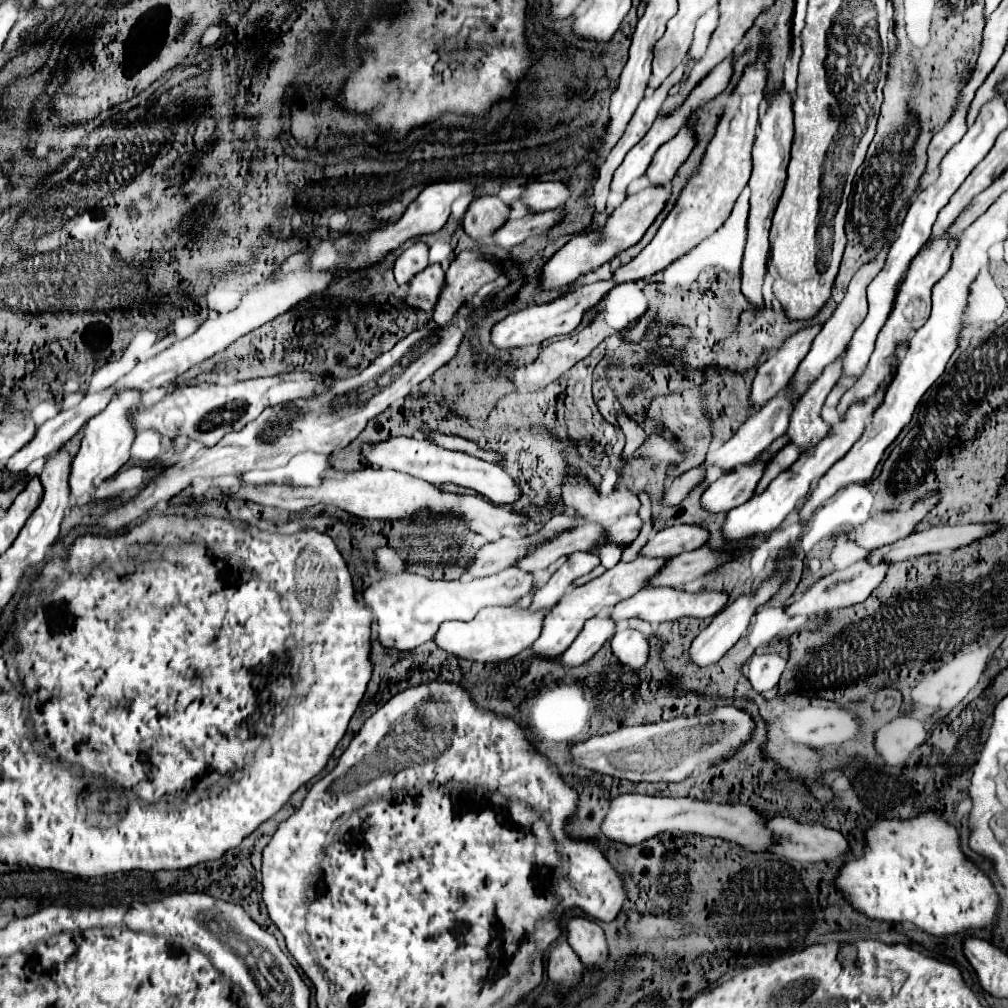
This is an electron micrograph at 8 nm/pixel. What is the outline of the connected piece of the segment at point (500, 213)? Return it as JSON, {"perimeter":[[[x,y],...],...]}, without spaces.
{"perimeter":[[[479,197],[471,203],[463,217],[463,227],[469,237],[491,237],[509,217],[511,207],[499,197]]]}

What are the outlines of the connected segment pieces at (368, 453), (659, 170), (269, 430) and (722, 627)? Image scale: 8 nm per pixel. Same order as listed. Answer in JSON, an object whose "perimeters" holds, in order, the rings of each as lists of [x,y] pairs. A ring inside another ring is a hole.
{"perimeters":[[[[391,437],[381,443],[365,443],[361,447],[361,457],[369,465],[377,465],[381,469],[393,469],[399,473],[413,475],[417,479],[425,479],[433,485],[441,483],[455,483],[477,493],[485,495],[495,505],[513,505],[521,499],[521,487],[513,481],[513,477],[499,465],[491,465],[471,455],[463,455],[459,451],[447,451],[427,439],[421,437]]],[[[683,125],[679,129],[679,133],[673,139],[669,139],[667,143],[663,143],[659,147],[659,151],[655,153],[655,157],[647,169],[647,177],[651,179],[651,183],[661,185],[661,183],[667,183],[669,179],[673,179],[677,169],[687,161],[687,157],[695,149],[695,145],[697,145],[697,139],[695,139],[693,125]]],[[[465,305],[455,315],[453,323],[437,329],[419,329],[399,341],[391,351],[379,355],[365,371],[355,377],[341,379],[325,387],[321,395],[313,399],[295,399],[295,403],[285,403],[281,407],[265,407],[265,411],[253,421],[247,423],[241,431],[231,431],[217,445],[203,447],[191,461],[171,465],[163,475],[151,479],[151,483],[135,499],[103,515],[97,523],[115,531],[133,519],[151,511],[159,501],[169,501],[191,485],[195,477],[221,477],[221,475],[241,475],[251,469],[275,469],[285,467],[289,459],[301,451],[313,451],[329,455],[335,449],[349,445],[367,425],[369,419],[383,413],[395,401],[405,399],[411,389],[431,377],[439,367],[443,367],[459,349],[463,333],[457,327],[459,317],[471,315],[473,307]]],[[[781,573],[773,575],[771,579],[767,579],[767,581],[759,587],[757,593],[739,597],[737,601],[733,601],[731,605],[727,605],[719,615],[715,615],[713,621],[711,621],[711,625],[709,625],[707,629],[703,629],[703,631],[699,633],[699,637],[693,641],[693,645],[691,645],[691,651],[689,651],[691,663],[695,663],[695,665],[699,665],[699,667],[707,667],[707,665],[711,665],[711,663],[717,663],[717,661],[743,637],[743,633],[747,631],[747,625],[749,625],[751,615],[757,611],[757,607],[759,607],[761,603],[765,603],[767,599],[771,599],[771,597],[777,593],[777,589],[779,589],[779,585],[781,585],[783,579],[785,579],[785,575],[781,575]]]]}

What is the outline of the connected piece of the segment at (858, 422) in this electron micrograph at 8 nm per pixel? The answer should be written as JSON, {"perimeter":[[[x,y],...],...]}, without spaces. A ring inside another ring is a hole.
{"perimeter":[[[881,391],[881,399],[869,399],[869,403],[853,403],[853,407],[849,407],[849,415],[845,415],[845,419],[833,423],[827,437],[823,437],[817,445],[813,445],[809,451],[805,451],[791,467],[781,471],[763,493],[753,495],[753,499],[749,499],[749,503],[743,503],[741,507],[735,507],[733,511],[729,511],[725,527],[723,527],[725,539],[741,543],[743,537],[767,537],[771,531],[775,531],[781,525],[781,521],[797,507],[799,499],[805,499],[813,479],[825,475],[829,471],[829,467],[833,463],[837,463],[853,447],[853,443],[863,433],[865,425],[869,423],[871,415],[875,413],[875,409],[883,403],[883,395],[885,395],[885,391]]]}

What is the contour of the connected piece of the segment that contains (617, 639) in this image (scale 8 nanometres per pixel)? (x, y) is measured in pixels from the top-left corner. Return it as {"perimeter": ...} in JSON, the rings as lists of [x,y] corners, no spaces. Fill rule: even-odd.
{"perimeter":[[[621,627],[613,639],[611,639],[611,649],[615,657],[629,665],[631,669],[641,669],[649,661],[649,643],[645,635],[639,631],[633,631],[629,627]]]}

